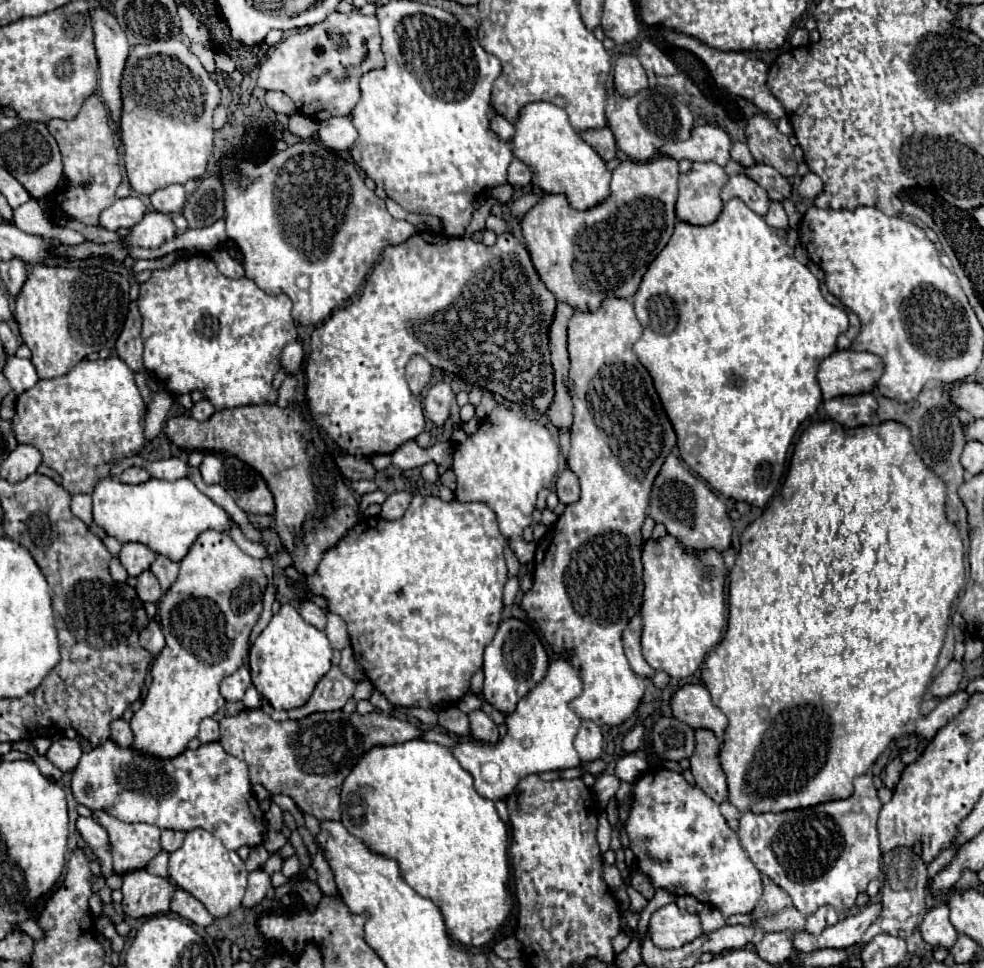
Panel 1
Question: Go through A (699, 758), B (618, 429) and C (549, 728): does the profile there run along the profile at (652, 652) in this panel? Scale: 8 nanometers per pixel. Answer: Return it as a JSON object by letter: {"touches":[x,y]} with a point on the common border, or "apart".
{"A":"apart","B":{"touches":[642,578]},"C":"apart"}

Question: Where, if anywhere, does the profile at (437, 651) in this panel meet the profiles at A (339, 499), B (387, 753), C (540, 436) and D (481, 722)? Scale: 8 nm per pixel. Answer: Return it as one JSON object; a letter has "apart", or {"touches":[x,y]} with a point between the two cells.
{"A":{"touches":[333,546]},"B":"apart","C":{"touches":[489,508]},"D":"apart"}

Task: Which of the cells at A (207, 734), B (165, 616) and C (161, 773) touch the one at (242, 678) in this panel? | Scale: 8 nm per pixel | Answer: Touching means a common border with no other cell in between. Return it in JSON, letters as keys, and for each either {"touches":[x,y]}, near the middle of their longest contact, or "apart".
{"A":"apart","B":{"touches":[223,679]},"C":"apart"}

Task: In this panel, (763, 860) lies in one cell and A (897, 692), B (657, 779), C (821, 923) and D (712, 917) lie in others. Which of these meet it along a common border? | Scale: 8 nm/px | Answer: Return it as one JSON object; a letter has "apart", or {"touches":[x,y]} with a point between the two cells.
{"A":{"touches":[814,804]},"B":{"touches":[748,856]},"C":{"touches":[826,905]},"D":"apart"}

